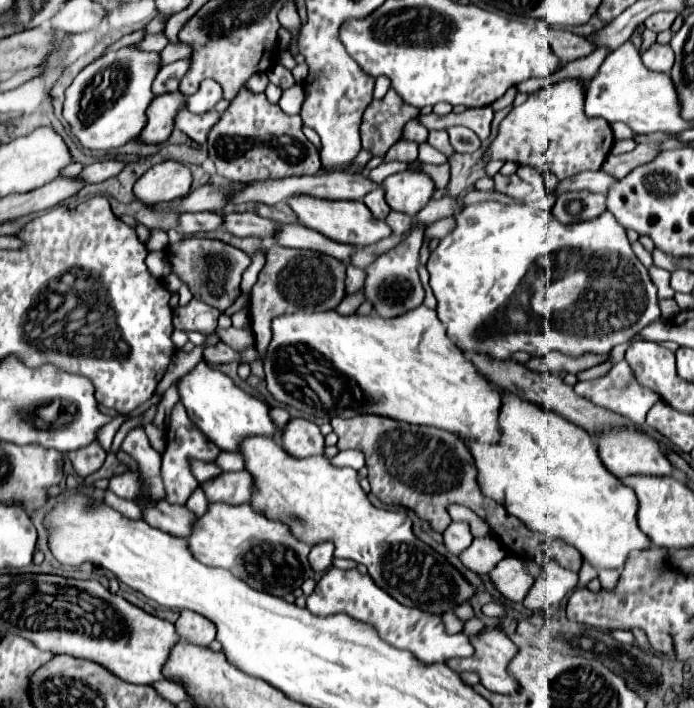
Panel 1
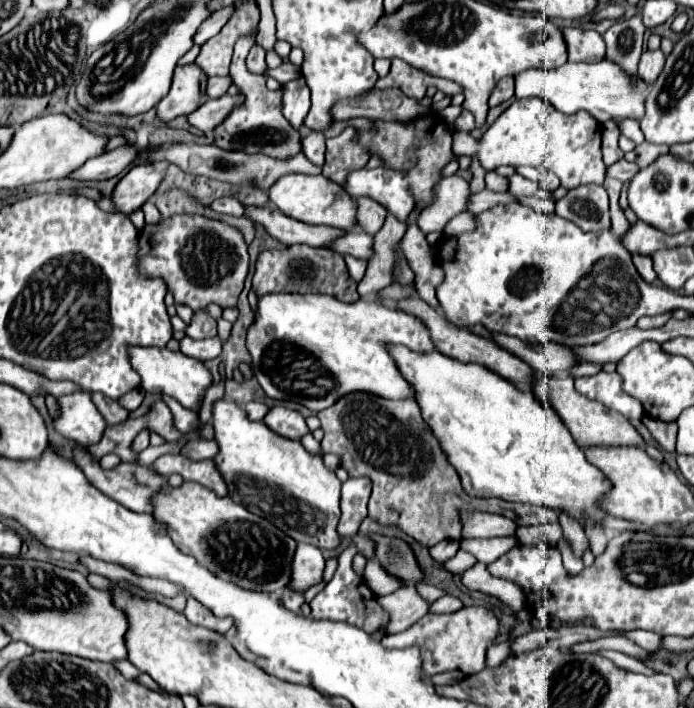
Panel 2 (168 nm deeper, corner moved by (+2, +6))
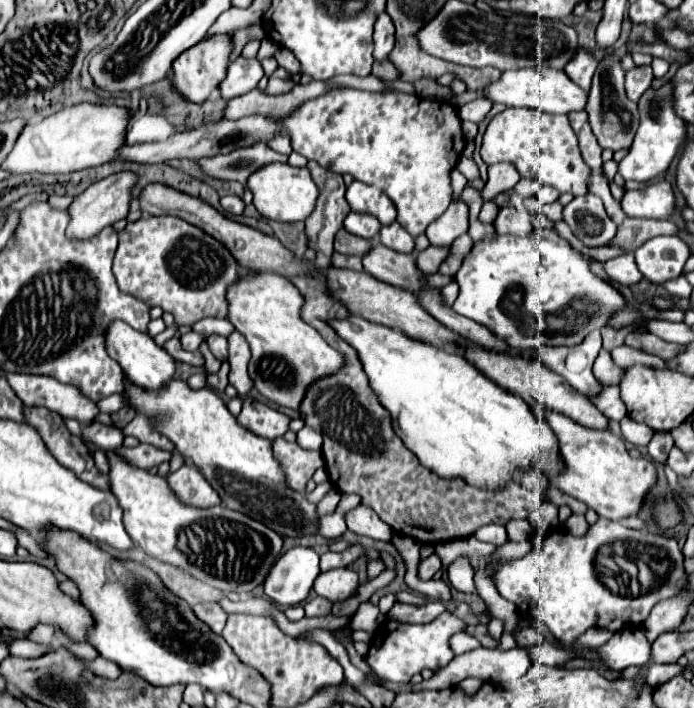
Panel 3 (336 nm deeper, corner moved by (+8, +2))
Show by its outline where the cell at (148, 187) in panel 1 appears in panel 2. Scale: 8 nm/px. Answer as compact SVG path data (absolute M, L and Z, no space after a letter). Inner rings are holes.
M141 163L137 167L133 167L115 187L111 201L119 207L121 213L129 215L137 209L141 209L141 205L157 191L157 187L161 185L161 181L165 179L167 171L159 171L155 169L155 165L151 163Z

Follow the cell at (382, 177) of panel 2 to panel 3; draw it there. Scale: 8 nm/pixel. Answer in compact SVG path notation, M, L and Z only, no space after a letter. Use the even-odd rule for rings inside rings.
M353 181L347 187L347 203L355 213L367 213L379 219L381 225L389 225L395 221L395 205L391 199L377 187L371 187L361 181Z

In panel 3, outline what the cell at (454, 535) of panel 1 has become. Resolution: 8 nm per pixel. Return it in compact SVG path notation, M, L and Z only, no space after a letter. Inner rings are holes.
M433 553L433 555L429 555L427 559L423 559L423 561L419 563L417 575L419 575L421 579L431 579L439 569L441 569L441 561L439 561L439 557Z

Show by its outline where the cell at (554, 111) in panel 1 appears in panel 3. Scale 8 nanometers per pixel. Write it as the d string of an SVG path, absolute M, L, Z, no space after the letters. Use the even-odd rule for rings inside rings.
M505 109L503 113L495 115L485 131L481 157L487 165L493 163L513 163L521 177L539 179L545 185L559 189L561 193L585 195L587 193L587 179L589 167L585 165L577 137L569 125L565 115L549 115L541 113L539 109Z

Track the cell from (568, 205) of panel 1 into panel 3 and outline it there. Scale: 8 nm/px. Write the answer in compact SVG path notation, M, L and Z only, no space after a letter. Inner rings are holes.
M591 193L575 197L563 209L563 217L585 247L607 245L617 233L617 225L605 213L603 201Z

